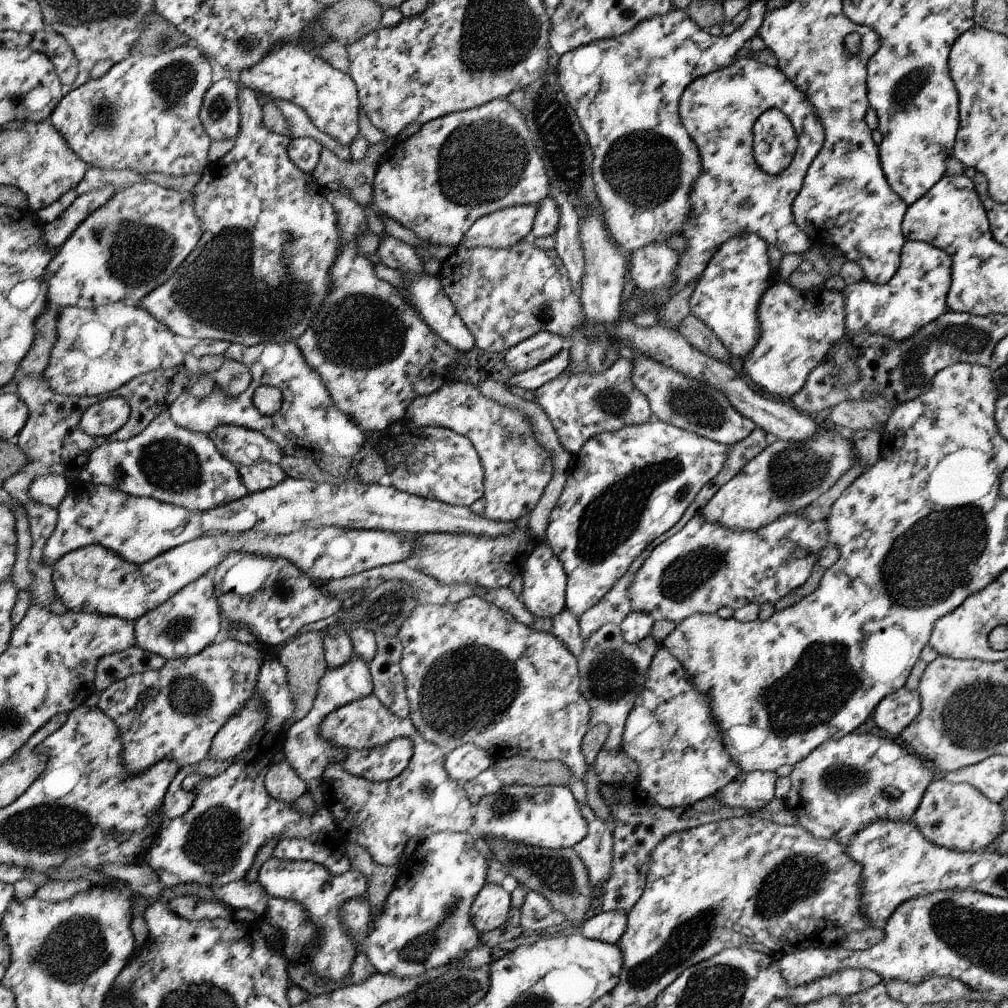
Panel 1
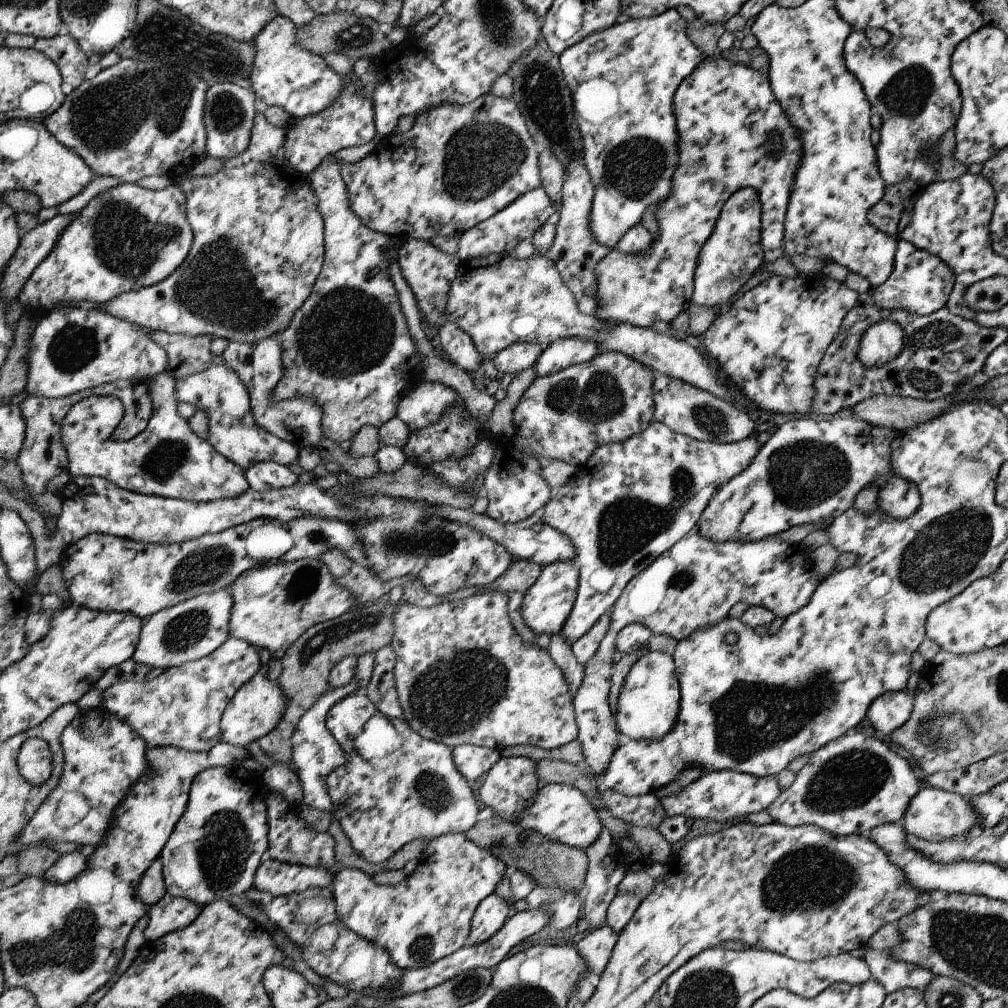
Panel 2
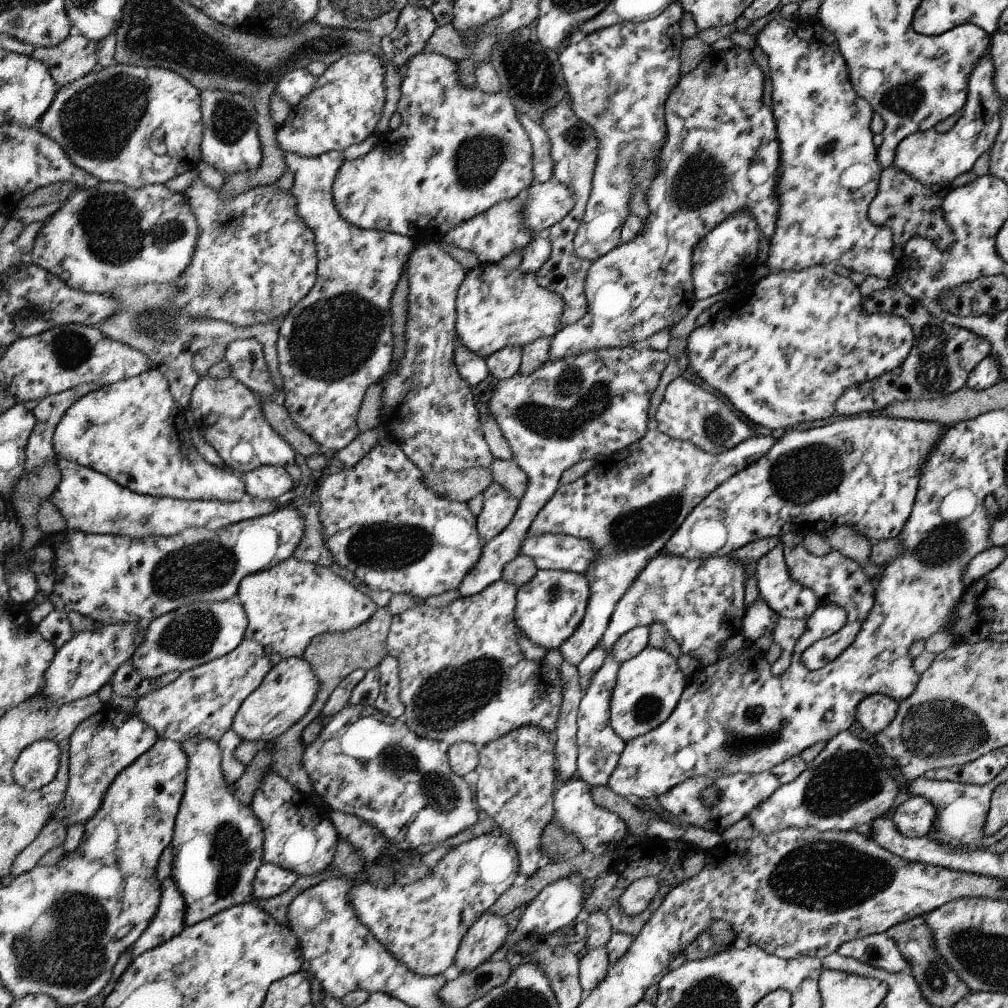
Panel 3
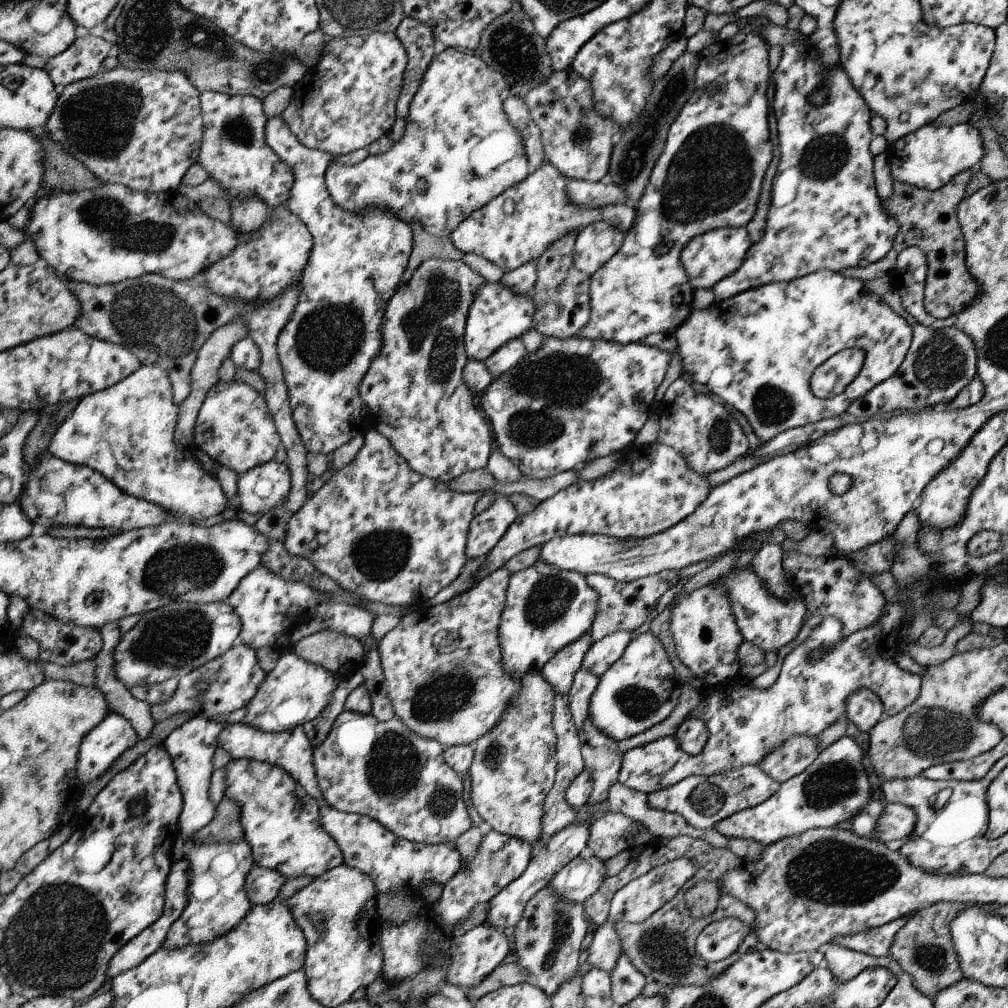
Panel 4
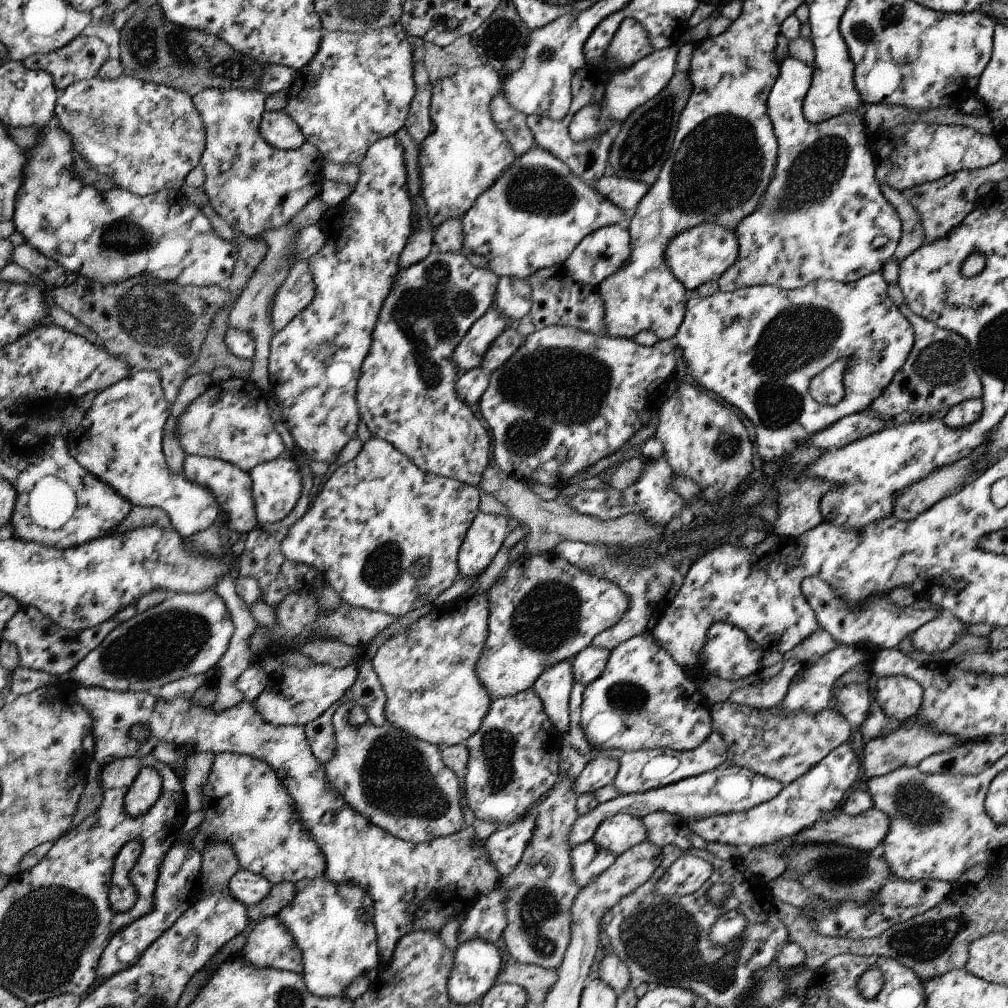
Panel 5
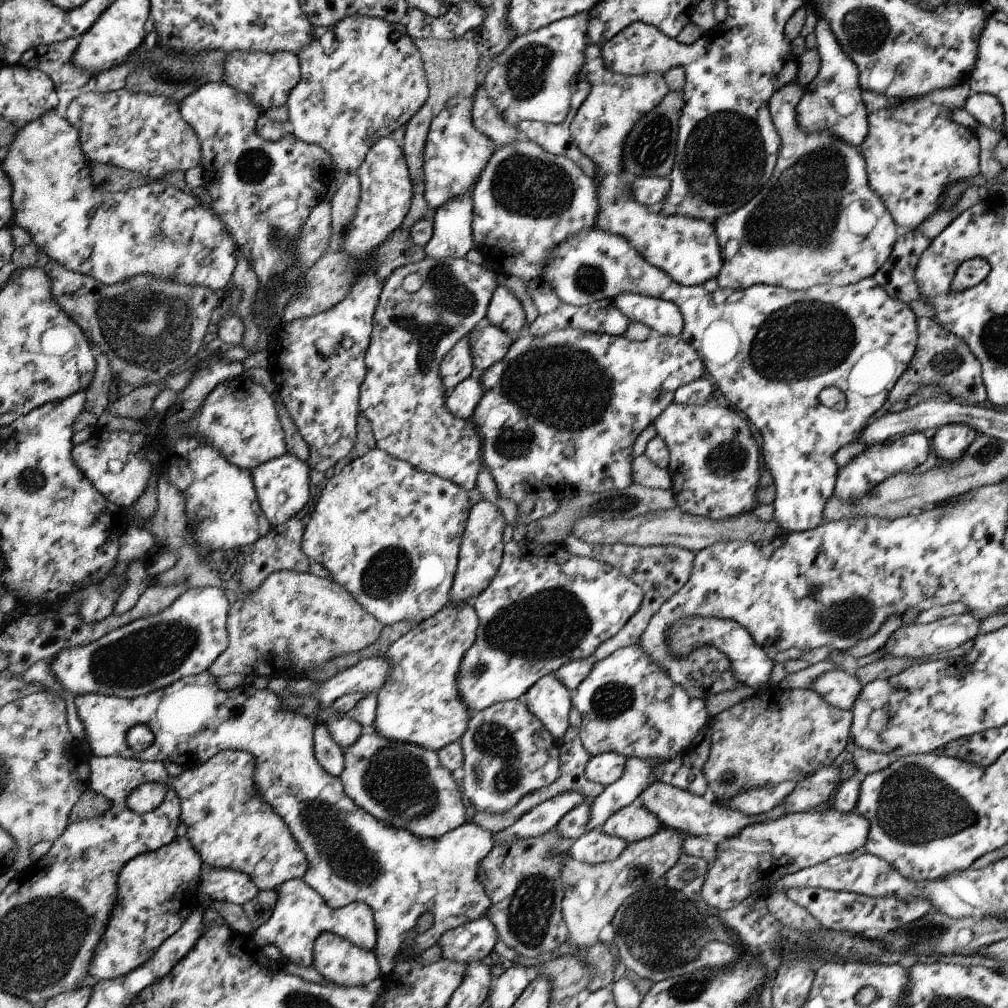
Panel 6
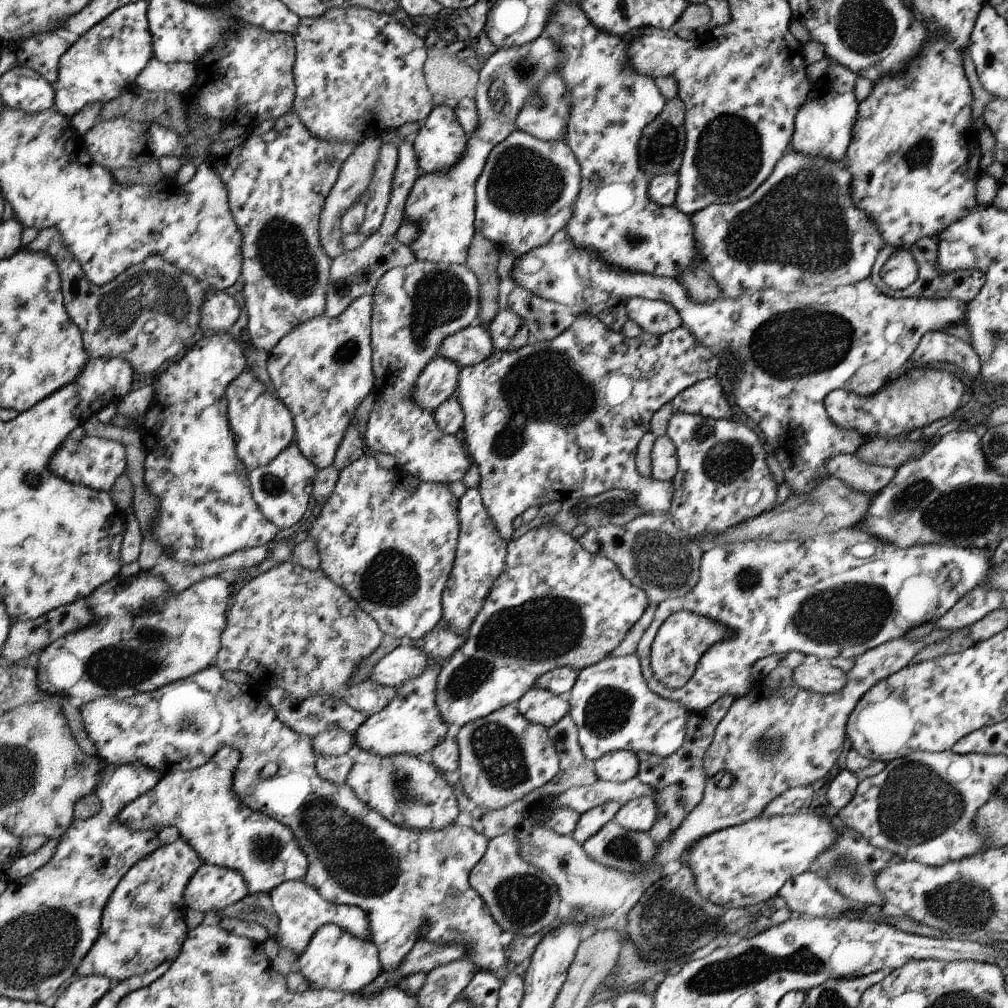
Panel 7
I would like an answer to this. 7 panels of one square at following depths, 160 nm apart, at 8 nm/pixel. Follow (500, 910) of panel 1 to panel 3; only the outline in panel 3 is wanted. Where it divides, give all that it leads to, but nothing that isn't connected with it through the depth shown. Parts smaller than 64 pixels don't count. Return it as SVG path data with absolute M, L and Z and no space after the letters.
M484 913L460 943L454 962L456 968L461 973L480 968L496 950L502 948L502 944L506 942L506 934L508 926L502 916Z

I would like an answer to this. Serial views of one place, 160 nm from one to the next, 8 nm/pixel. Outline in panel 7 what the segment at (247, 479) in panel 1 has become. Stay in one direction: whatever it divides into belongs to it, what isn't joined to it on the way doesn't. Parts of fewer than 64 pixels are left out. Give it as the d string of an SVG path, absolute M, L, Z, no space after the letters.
M290 444L270 464L252 470L252 497L272 524L275 524L280 530L291 528L300 521L302 514L306 512L308 500L312 498L314 474L316 474L316 468L310 458L303 456L298 445Z

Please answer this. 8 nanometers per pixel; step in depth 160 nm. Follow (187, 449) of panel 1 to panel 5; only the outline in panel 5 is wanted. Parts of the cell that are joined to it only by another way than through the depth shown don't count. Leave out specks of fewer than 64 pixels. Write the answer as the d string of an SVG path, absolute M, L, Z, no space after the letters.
M138 371L102 389L93 399L92 407L86 412L80 427L69 434L68 440L72 454L88 472L111 485L130 506L161 508L179 535L188 538L214 525L221 510L215 496L207 488L186 480L182 474L174 475L167 467L163 441L170 416L171 403L166 400L159 372Z

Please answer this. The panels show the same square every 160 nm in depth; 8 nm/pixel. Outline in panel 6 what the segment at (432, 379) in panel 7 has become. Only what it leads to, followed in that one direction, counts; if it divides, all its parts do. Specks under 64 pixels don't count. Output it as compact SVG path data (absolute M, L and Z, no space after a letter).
M466 336L448 351L439 366L439 377L447 391L454 390L463 380L474 374L473 360L471 345Z

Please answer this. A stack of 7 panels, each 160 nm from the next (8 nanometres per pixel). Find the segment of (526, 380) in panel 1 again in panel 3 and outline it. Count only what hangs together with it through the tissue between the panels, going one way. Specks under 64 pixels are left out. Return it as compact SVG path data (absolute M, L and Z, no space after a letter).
M734 45L723 51L712 50L710 54L705 56L705 59L691 72L683 76L683 79L676 86L676 92L671 91L672 100L667 100L665 104L665 120L667 121L667 134L664 139L663 147L660 149L657 156L657 171L656 175L650 183L647 184L647 205L649 215L645 218L643 230L639 232L631 241L621 242L614 251L607 252L602 258L595 260L588 269L587 277L585 278L585 295L587 298L588 312L574 324L564 327L559 330L552 339L549 358L565 359L583 353L584 351L607 349L622 349L628 345L636 344L640 340L646 340L648 337L656 334L663 328L670 329L675 324L678 324L682 318L688 314L688 310L692 308L694 301L697 299L695 288L692 280L692 251L694 247L704 236L711 230L714 230L718 224L738 213L740 210L747 211L756 222L763 228L764 234L771 239L775 233L776 219L779 216L779 196L777 193L779 162L780 162L780 147L778 132L775 123L775 115L771 107L764 105L762 94L764 92L764 76L762 70L756 66L756 60L753 57L752 50L737 47Z

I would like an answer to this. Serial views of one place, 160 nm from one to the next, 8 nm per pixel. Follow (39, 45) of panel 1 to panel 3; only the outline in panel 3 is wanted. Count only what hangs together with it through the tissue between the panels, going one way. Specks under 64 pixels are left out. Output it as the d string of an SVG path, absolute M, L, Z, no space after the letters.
M74 31L59 47L37 47L33 57L44 61L51 68L61 88L92 72L99 59L96 44L92 39Z

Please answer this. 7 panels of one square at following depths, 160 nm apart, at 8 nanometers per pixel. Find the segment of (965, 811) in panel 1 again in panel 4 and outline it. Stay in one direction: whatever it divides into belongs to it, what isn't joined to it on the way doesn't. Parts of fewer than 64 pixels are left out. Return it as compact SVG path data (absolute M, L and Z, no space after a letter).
M888 803L876 823L873 836L876 841L886 844L890 840L908 838L916 824L916 813L907 805Z

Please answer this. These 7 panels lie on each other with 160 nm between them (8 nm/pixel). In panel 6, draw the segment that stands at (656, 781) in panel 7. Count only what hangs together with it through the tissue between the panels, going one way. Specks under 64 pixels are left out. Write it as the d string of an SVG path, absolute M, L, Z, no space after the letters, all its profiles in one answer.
M709 725L704 727L686 751L653 770L655 780L699 797L707 796L707 780L703 768L711 749L712 733L713 730Z

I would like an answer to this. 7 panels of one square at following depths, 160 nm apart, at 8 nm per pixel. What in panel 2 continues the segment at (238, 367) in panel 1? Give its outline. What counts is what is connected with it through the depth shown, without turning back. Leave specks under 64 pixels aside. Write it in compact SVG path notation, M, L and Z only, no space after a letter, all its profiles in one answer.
M212 365L201 373L176 379L176 394L179 401L202 408L208 417L207 440L228 460L235 461L246 470L256 463L274 461L287 467L296 462L298 448L287 440L278 440L274 433L261 427L253 416L250 390L246 387L237 372L226 365Z

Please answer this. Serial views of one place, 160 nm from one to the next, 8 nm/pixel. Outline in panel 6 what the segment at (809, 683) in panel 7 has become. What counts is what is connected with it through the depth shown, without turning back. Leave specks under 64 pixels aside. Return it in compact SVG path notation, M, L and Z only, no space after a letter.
M838 667L816 677L812 681L811 689L819 693L828 704L850 710L858 702L863 690L855 675L844 672Z

